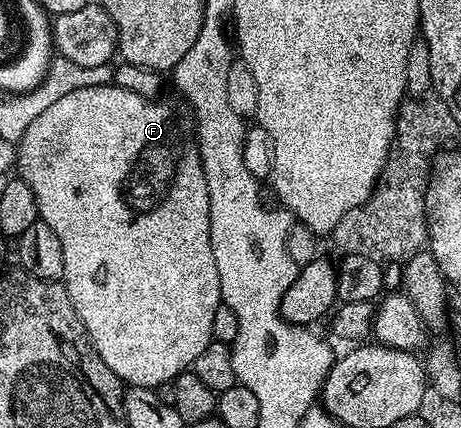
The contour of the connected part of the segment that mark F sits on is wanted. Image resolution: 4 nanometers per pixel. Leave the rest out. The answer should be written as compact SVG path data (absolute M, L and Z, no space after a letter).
M114 82L89 86L81 90L73 90L73 94L65 94L65 98L57 98L57 102L53 102L53 106L49 106L49 110L45 110L39 117L33 118L33 122L29 122L22 140L18 141L17 144L17 148L19 148L18 175L29 186L33 198L37 198L39 219L46 222L49 230L53 230L53 234L57 234L58 240L61 241L61 254L65 254L65 270L63 271L61 280L67 286L67 293L73 302L73 310L77 314L79 321L83 324L83 329L86 330L87 336L91 339L91 344L97 350L101 362L105 362L105 366L109 366L109 370L113 370L113 374L120 382L133 388L157 389L160 386L167 386L174 381L180 372L190 369L194 365L196 358L201 355L201 350L205 350L205 346L213 343L211 338L213 334L213 314L221 307L221 278L217 278L217 262L213 262L213 246L209 238L209 192L207 190L207 183L205 182L205 170L201 166L199 142L195 139L195 121L191 105L186 102L180 102L178 99L175 99L176 101L161 99L147 99L127 89L119 88Z

